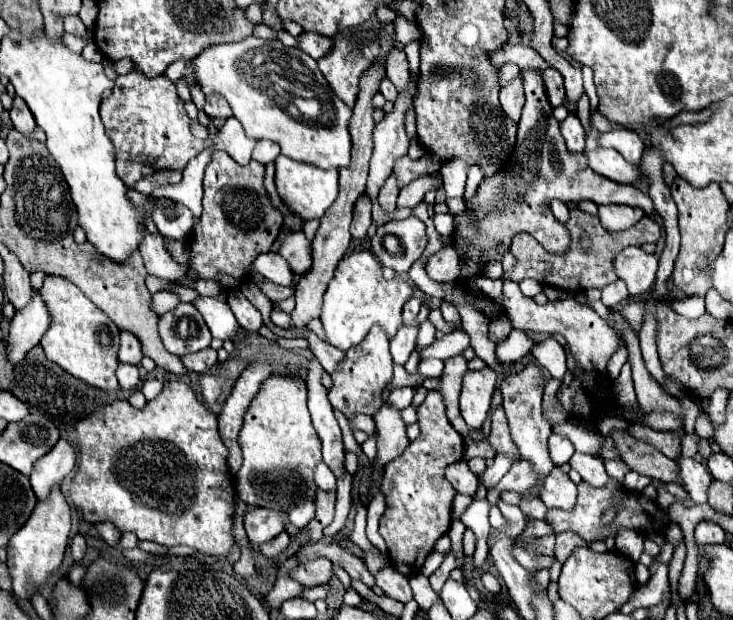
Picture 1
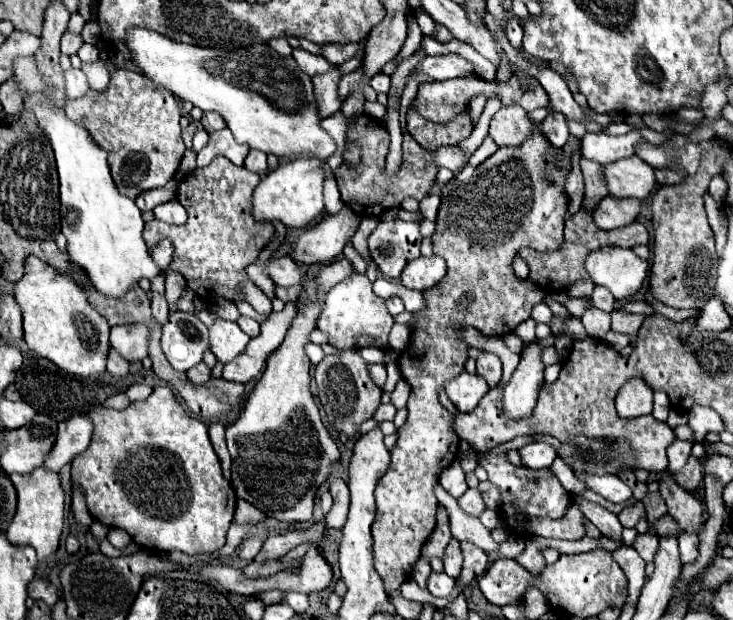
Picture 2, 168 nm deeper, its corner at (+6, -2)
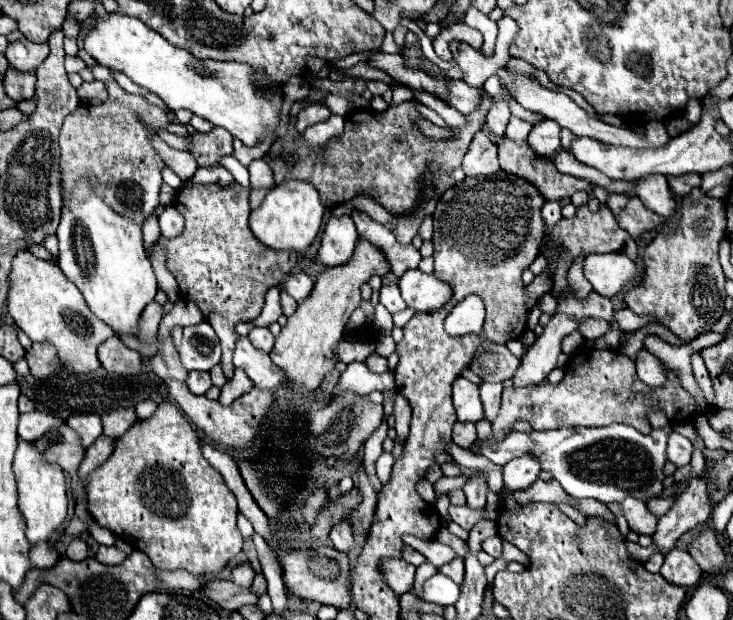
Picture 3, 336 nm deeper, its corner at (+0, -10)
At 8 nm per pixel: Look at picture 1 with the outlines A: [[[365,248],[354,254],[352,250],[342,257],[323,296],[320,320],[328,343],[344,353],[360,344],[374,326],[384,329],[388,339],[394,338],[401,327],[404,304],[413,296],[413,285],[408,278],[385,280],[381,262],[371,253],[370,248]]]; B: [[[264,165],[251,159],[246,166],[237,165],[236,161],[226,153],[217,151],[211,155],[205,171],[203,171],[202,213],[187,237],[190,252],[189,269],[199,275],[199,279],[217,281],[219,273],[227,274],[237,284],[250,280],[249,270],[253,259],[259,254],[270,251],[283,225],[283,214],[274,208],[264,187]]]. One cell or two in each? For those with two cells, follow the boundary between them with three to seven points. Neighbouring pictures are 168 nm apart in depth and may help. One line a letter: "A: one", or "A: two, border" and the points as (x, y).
A: one
B: one

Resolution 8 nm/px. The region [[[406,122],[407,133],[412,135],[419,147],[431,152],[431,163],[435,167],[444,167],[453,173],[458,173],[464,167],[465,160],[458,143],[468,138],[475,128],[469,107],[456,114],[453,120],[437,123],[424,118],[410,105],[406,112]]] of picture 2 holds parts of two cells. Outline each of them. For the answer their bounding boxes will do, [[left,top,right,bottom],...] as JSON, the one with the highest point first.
[[406,105,475,153],[431,145,465,173]]

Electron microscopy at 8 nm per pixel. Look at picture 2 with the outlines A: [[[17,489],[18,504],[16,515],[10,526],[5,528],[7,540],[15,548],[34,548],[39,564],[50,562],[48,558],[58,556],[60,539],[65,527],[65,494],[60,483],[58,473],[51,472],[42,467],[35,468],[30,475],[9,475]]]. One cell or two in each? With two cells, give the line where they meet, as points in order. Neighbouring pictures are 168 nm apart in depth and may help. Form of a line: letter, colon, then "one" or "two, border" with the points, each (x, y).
A: one

